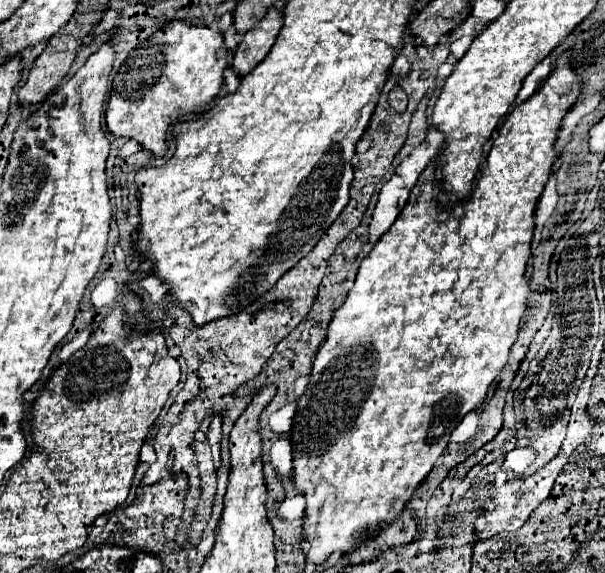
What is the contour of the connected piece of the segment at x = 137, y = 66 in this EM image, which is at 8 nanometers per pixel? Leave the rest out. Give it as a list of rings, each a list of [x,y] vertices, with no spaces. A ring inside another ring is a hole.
[[[185,21],[165,23],[129,53],[113,79],[113,91],[107,103],[109,131],[117,137],[137,139],[143,149],[155,155],[165,155],[167,127],[179,115],[205,107],[219,93],[227,65],[223,33]]]

